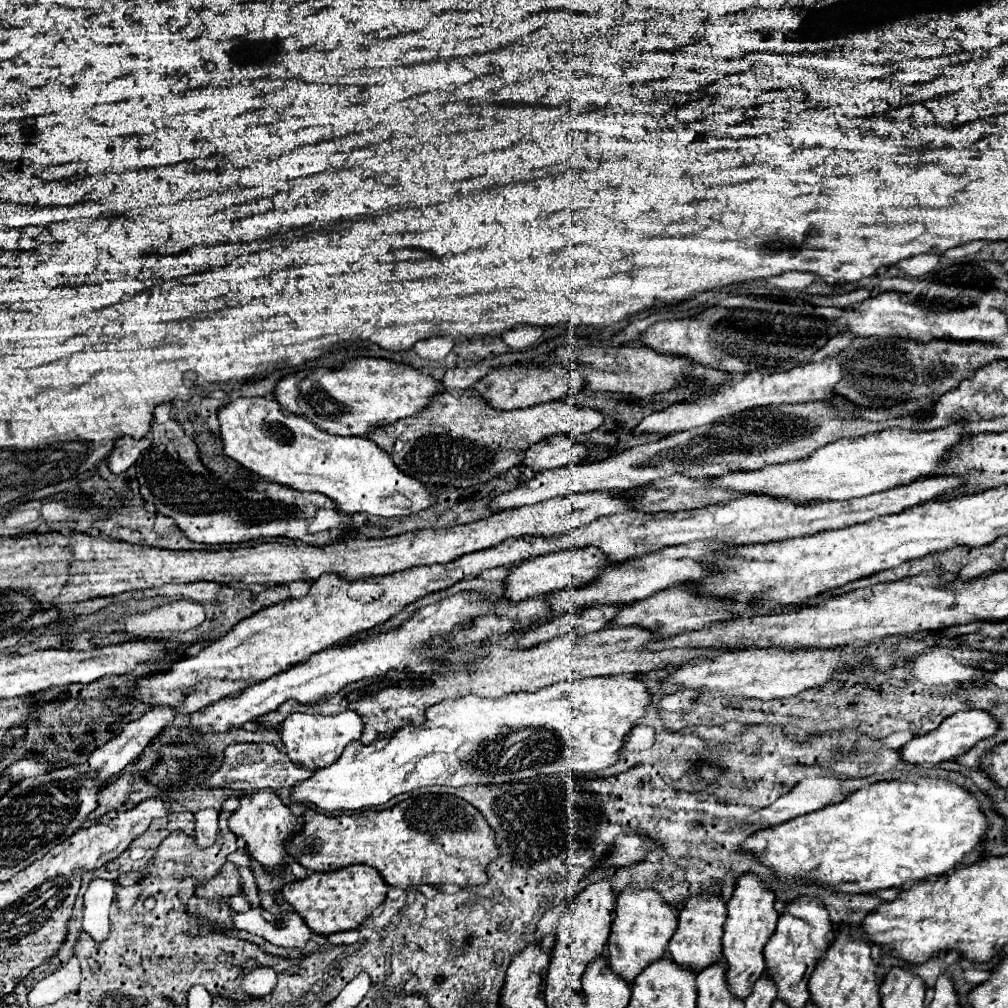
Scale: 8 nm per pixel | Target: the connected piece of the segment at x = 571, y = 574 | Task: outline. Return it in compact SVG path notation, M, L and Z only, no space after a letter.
M592 546L530 558L526 562L514 564L508 570L508 576L504 578L504 598L512 600L512 602L520 602L520 600L528 600L528 598L536 598L536 596L554 592L554 590L562 590L562 588L570 588L570 586L584 586L584 584L592 582L604 570L604 566L608 566L608 560L604 560L604 556L600 556L600 550L592 548Z

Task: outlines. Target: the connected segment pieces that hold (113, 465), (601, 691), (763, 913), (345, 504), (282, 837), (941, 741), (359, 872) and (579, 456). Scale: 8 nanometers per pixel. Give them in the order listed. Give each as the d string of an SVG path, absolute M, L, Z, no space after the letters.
M120 438L120 440L116 440L114 448L112 448L110 454L106 456L108 468L110 468L114 474L120 474L120 472L128 470L128 468L138 460L138 456L142 454L142 450L146 450L150 444L152 444L150 438L140 438L140 440Z
M598 676L582 680L566 680L550 684L538 692L516 692L502 698L466 696L460 700L446 700L428 710L428 722L422 726L400 728L396 736L374 740L372 744L348 744L340 760L324 770L316 770L308 780L290 790L290 802L314 804L326 812L362 810L368 806L386 804L390 798L412 792L422 786L468 786L468 784L504 784L520 782L540 774L556 772L598 772L618 760L624 736L632 730L636 720L646 714L650 706L650 692L642 680L630 676Z
M752 874L742 876L736 882L734 894L728 902L728 918L724 924L724 936L722 936L722 950L726 960L726 982L730 992L744 1000L752 992L754 982L764 974L766 962L762 956L764 944L770 940L770 936L776 930L778 912L774 910L774 894Z
M236 398L218 410L220 422L220 438L224 442L224 452L256 476L276 482L300 492L320 492L332 498L340 512L356 514L366 512L374 516L406 516L420 510L426 510L436 504L436 496L416 478L400 472L392 458L380 450L372 440L362 436L332 436L328 432L318 430L310 420L294 414L284 414L280 404L274 398Z
M260 790L252 796L242 796L240 798L240 808L230 816L228 826L238 838L242 838L246 842L248 854L256 862L260 862L268 874L278 876L278 878L284 876L282 868L284 868L284 860L288 858L286 842L292 840L292 836L296 836L300 832L302 824L290 812L290 808L286 804L282 804L282 800L276 796L276 792Z
M968 710L968 712L956 712L948 716L936 730L924 734L924 736L914 736L908 744L900 748L900 758L906 764L938 764L944 760L954 760L960 754L968 752L976 742L986 740L994 736L998 730L998 722L994 716L990 716L984 710Z
M348 866L336 872L316 872L306 880L290 882L284 886L284 900L294 908L296 914L304 918L314 934L330 936L342 930L354 930L364 924L368 916L386 900L388 884L368 866Z
M556 434L532 444L524 452L524 464L532 470L552 470L568 464L576 464L586 458L586 448L572 442L566 434Z

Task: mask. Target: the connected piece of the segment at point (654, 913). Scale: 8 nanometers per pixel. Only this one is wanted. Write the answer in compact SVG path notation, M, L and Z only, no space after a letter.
M626 888L616 898L616 914L608 938L608 964L612 972L622 976L622 980L626 980L628 984L632 984L648 964L666 956L666 946L676 926L678 912L672 906L668 906L658 892Z

